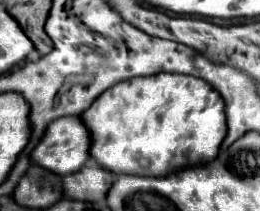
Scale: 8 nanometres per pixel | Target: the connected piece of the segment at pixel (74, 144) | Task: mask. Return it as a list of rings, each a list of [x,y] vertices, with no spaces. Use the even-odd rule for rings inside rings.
[[[79,117],[55,119],[43,133],[43,139],[31,151],[29,159],[33,165],[47,167],[57,175],[69,175],[81,169],[89,159],[89,133]]]

